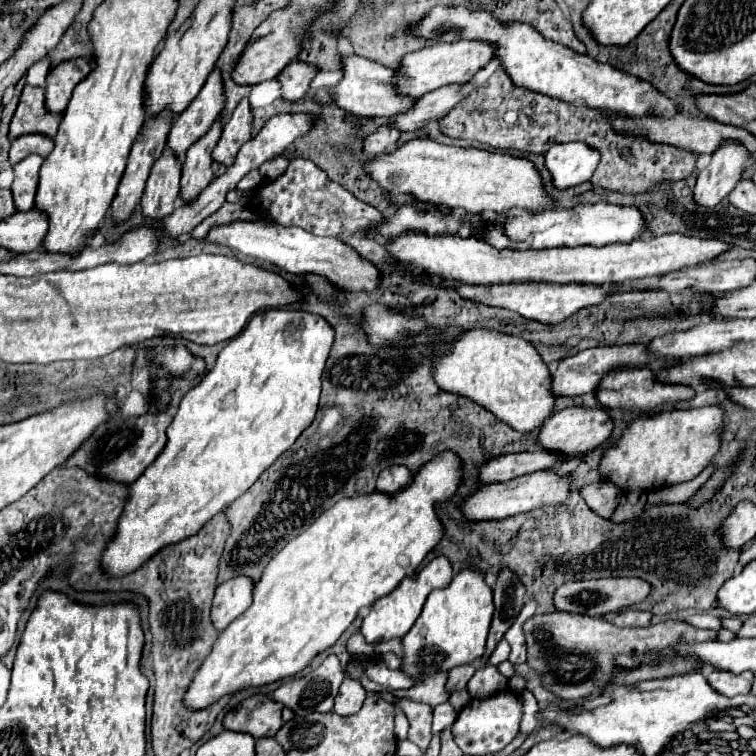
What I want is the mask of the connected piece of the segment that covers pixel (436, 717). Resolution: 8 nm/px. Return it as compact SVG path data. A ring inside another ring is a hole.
M449 701L437 705L433 711L433 733L441 735L441 731L445 731L449 725L455 723L455 717L457 717L457 713Z

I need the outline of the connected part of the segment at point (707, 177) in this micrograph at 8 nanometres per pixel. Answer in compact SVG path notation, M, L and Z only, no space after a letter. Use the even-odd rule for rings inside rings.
M725 143L711 155L711 163L699 171L693 199L699 207L717 207L741 179L747 151L739 143Z

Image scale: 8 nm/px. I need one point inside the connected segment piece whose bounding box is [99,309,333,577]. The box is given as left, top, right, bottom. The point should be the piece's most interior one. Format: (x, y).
(261, 395)

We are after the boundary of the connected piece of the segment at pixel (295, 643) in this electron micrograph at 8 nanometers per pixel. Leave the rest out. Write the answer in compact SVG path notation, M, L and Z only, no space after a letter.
M445 451L443 455L439 455L439 459L433 459L431 463L427 463L427 467L423 467L423 471L419 471L419 475L415 475L415 479L411 481L409 487L405 487L405 491L401 493L395 493L395 495L383 495L379 491L371 493L371 495L357 495L355 499L343 499L339 503L335 503L335 507L327 509L309 529L305 529L301 535L297 535L295 539L291 539L273 559L271 563L265 567L261 579L255 583L253 587L253 603L251 607L239 617L235 619L235 623L231 623L227 627L227 631L221 631L211 653L205 657L205 661L201 663L201 667L197 669L191 685L187 687L185 695L183 695L183 705L191 711L201 711L201 709L207 709L211 707L213 703L217 703L221 697L225 695L235 695L243 689L249 689L249 687L261 687L261 685L269 685L269 683L275 683L279 679L285 679L285 677L293 677L297 673L301 673L305 667L311 665L311 661L323 653L325 649L329 649L331 645L335 645L335 641L343 635L343 631L355 621L357 613L361 607L367 607L367 605L373 605L377 599L385 597L387 593L391 593L399 583L401 579L407 577L407 573L415 573L415 569L419 567L419 563L425 559L425 555L439 543L439 539L443 537L443 529L439 527L439 519L435 515L435 503L439 501L445 501L449 497L453 497L453 493L457 491L459 487L459 481L461 481L461 461L459 457L455 457L451 451Z

